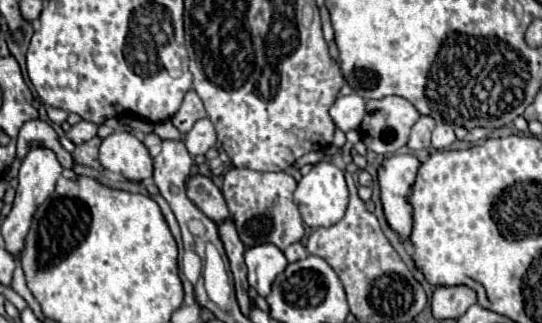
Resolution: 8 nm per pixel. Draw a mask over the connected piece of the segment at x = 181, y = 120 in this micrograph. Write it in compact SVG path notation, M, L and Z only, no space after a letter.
M191 89L191 91L187 91L181 109L177 111L177 115L175 115L171 121L173 121L173 125L181 131L181 135L185 135L185 133L191 131L191 127L195 125L195 121L199 121L199 119L203 119L203 117L207 117L207 111L205 111L205 107L203 107L203 101L201 101L201 97Z

